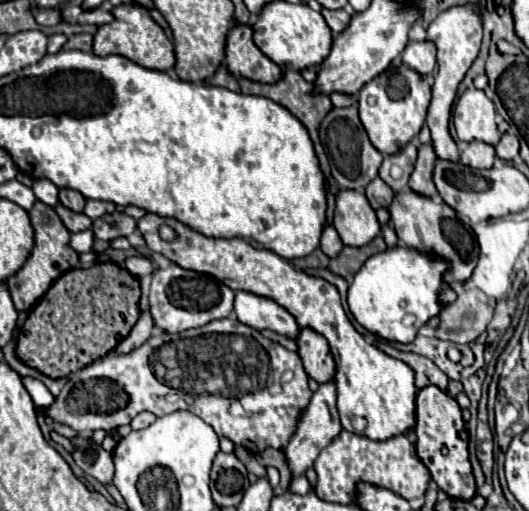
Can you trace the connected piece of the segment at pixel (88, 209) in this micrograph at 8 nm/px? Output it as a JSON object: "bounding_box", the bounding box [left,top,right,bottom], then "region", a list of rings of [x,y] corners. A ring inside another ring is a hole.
{"bounding_box":[85,200,107,220],"region":[[[87,200],[85,204],[85,214],[95,220],[95,218],[101,218],[103,214],[107,214],[107,204],[101,202],[101,200]]]}

